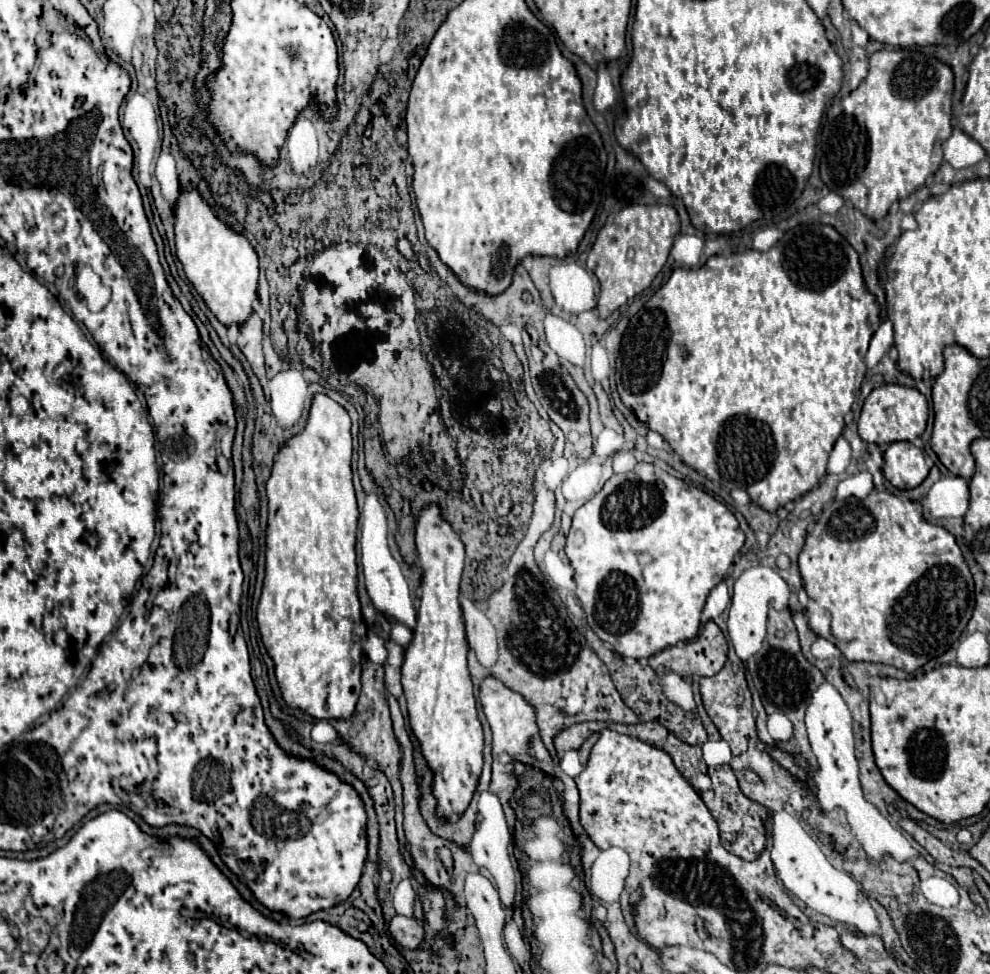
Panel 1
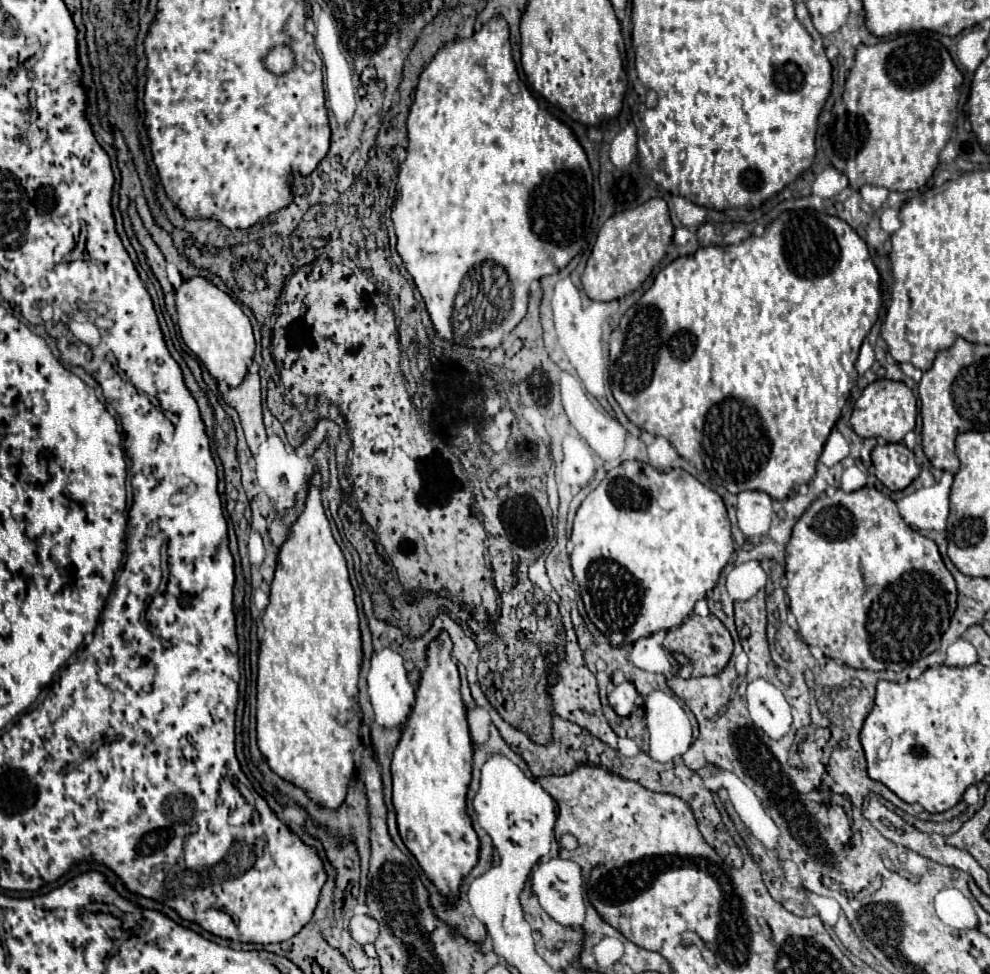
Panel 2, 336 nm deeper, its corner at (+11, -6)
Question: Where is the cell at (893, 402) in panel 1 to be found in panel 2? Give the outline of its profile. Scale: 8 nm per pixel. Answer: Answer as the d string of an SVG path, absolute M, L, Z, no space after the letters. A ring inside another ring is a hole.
M878 379L870 383L858 397L850 417L850 425L860 437L882 437L886 443L900 443L904 435L914 429L916 413L916 397L904 383Z

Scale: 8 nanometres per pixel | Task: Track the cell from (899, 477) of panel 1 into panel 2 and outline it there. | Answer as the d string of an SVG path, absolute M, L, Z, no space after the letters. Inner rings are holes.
M886 443L874 447L872 463L874 475L890 491L906 489L920 475L920 467L904 443Z

